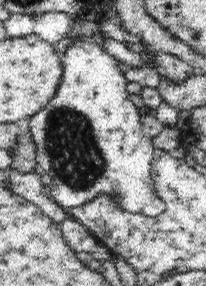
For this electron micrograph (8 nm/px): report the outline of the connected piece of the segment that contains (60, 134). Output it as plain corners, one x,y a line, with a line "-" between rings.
94,35
91,37
77,37
73,44
68,47
66,54
64,55
63,65
64,74
61,80
59,89
55,94
55,97
41,110
36,113
32,118
30,118
29,127
32,133
34,142
37,146
36,160
41,167
46,172
46,176
51,177
51,185
49,189
51,190
51,199
55,201
59,206
65,209
73,209
77,207
83,207
93,200
97,200
99,196
107,196
114,202
114,208
119,209
122,213
129,213
130,215
146,215
149,217
157,217
162,215
166,211
166,204
163,202
163,197
157,194
155,190
155,181
152,175
152,159
154,155
154,147
151,144
151,139
146,137
141,130
141,115
139,114
139,109
133,104
133,101
129,99
128,81
126,77
119,69
116,64
115,58
110,56
103,48
101,48
98,43
103,41
103,36

